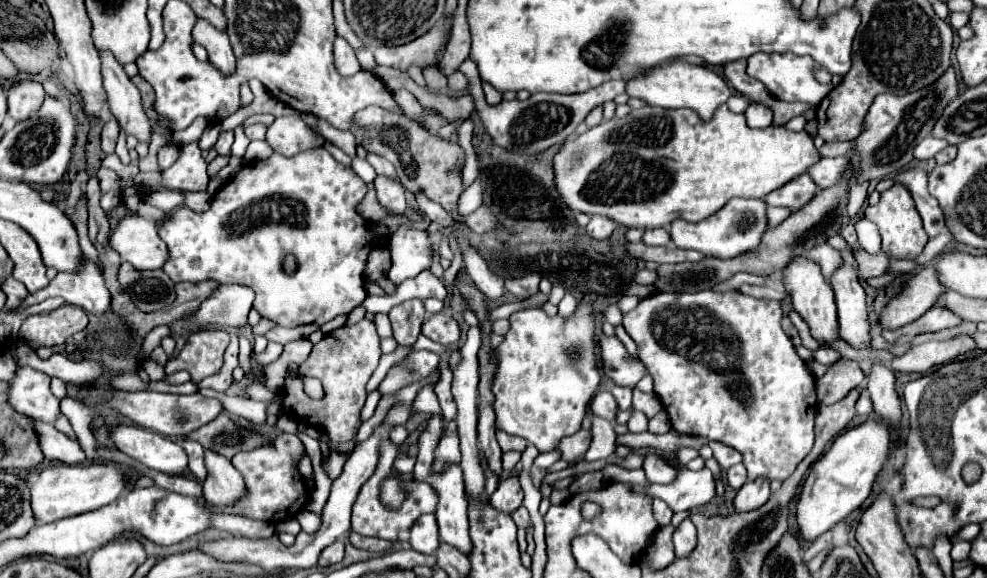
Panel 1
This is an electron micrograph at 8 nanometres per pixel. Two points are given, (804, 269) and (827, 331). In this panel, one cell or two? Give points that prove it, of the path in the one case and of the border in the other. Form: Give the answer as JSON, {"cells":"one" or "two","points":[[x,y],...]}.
{"cells":"one","points":[[813,317]]}

